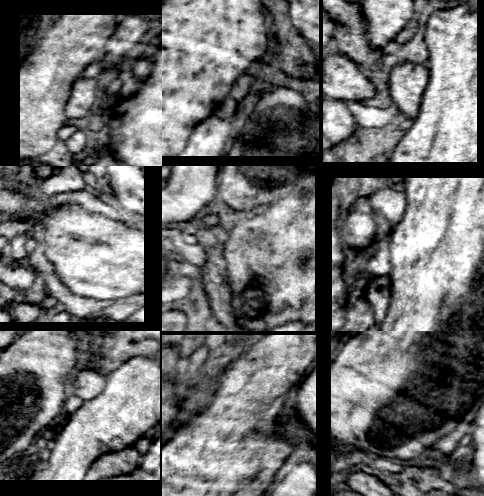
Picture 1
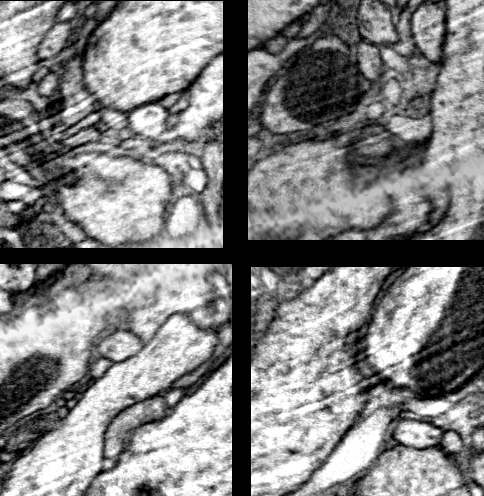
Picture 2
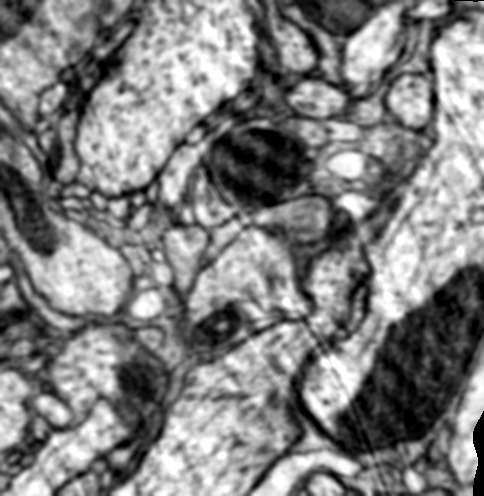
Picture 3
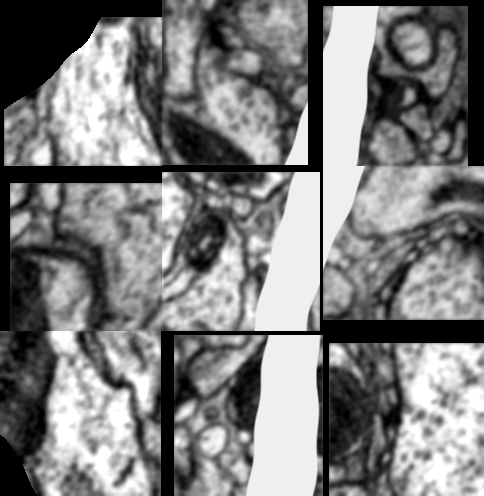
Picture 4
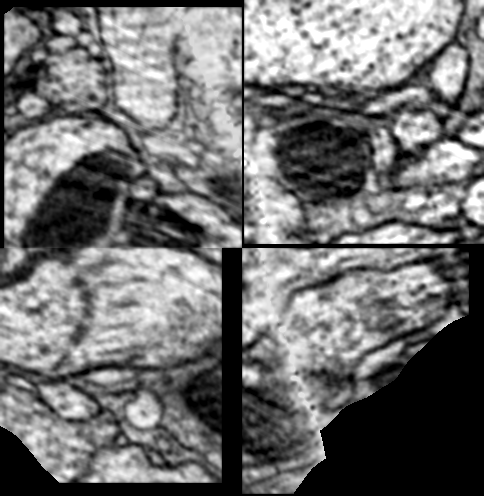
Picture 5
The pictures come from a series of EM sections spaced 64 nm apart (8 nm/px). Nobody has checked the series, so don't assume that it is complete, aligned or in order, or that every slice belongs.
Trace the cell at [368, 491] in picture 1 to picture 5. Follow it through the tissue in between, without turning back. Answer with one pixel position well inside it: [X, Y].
[68, 402]

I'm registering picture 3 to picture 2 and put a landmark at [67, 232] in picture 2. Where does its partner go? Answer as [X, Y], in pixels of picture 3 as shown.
[33, 302]

